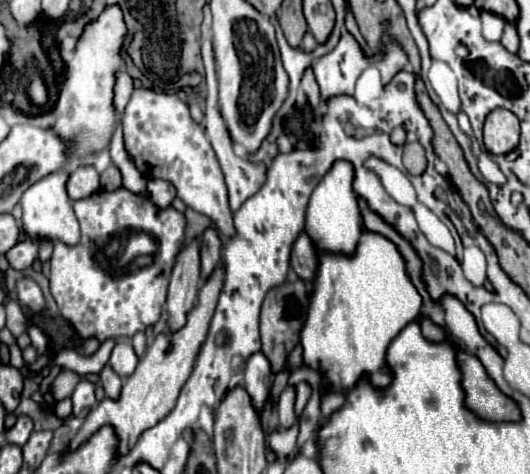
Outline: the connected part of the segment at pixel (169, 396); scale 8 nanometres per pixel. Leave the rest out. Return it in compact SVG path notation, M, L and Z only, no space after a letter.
M219 263L213 273L203 281L199 287L199 297L195 307L187 313L187 323L179 331L163 331L161 335L155 337L155 341L147 347L145 355L139 359L139 365L133 375L127 377L119 399L109 399L105 397L97 407L91 409L87 415L85 423L77 431L77 435L71 439L71 449L77 449L87 437L91 437L99 427L111 425L115 427L115 433L119 437L119 451L127 453L139 439L139 435L159 423L175 405L177 395L185 381L189 379L193 365L197 361L197 355L207 339L209 333L209 323L217 305L217 297L221 293L221 285L225 279L225 265Z

